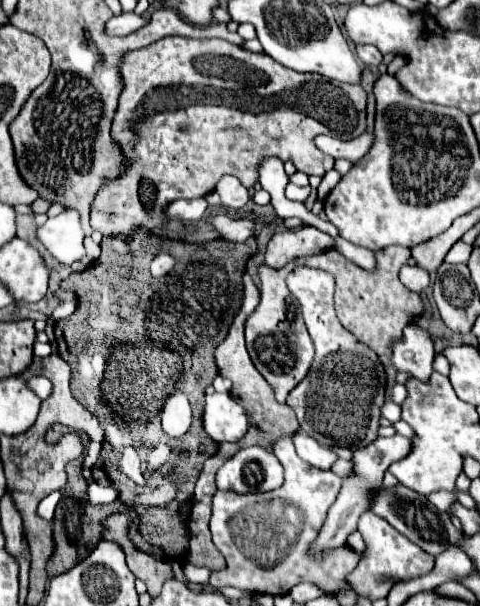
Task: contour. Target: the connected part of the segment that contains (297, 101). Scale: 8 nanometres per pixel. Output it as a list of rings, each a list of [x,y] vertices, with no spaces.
[[[165,37],[161,41],[155,41],[149,47],[143,49],[135,49],[129,51],[119,67],[123,79],[125,79],[125,89],[119,97],[119,109],[115,113],[113,119],[113,129],[111,135],[113,139],[121,145],[123,153],[129,159],[129,167],[127,167],[127,175],[123,175],[121,179],[109,181],[105,185],[101,185],[95,201],[93,201],[93,209],[91,209],[91,227],[101,231],[103,235],[129,235],[133,231],[133,227],[147,227],[151,231],[155,231],[159,227],[159,231],[177,231],[183,233],[183,223],[175,221],[169,225],[161,225],[163,223],[163,209],[175,201],[175,199],[183,198],[200,198],[215,189],[217,181],[221,179],[221,175],[231,173],[235,177],[239,177],[243,181],[243,185],[247,189],[251,189],[257,179],[257,167],[265,157],[277,157],[283,163],[291,161],[297,171],[305,171],[307,175],[325,175],[327,171],[333,169],[335,159],[331,155],[325,155],[321,149],[317,149],[317,145],[313,143],[313,139],[317,135],[331,135],[331,137],[339,137],[339,139],[355,139],[359,137],[365,129],[367,129],[367,93],[359,87],[359,85],[349,85],[349,83],[339,83],[333,79],[327,79],[323,75],[315,75],[315,73],[297,73],[291,71],[279,63],[275,63],[269,55],[265,53],[251,53],[247,49],[241,49],[237,45],[231,45],[223,39],[187,39],[187,37]]]

